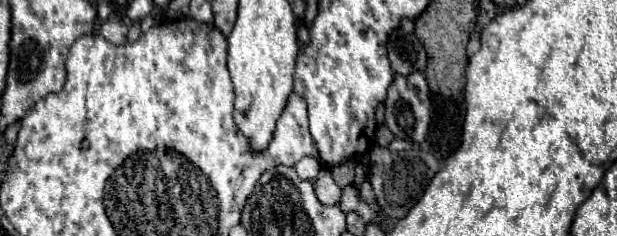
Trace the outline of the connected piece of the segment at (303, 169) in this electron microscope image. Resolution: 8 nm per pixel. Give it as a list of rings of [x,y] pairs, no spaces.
[[[304,157],[298,165],[296,165],[296,171],[298,171],[298,177],[300,179],[306,179],[306,181],[314,181],[318,171],[320,171],[320,163],[312,157]]]

